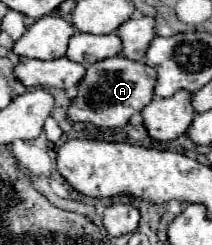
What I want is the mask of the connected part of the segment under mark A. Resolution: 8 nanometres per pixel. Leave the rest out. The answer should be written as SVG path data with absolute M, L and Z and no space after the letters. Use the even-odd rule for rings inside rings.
M124 55L108 57L88 67L84 81L78 85L78 95L68 107L70 121L90 121L104 129L116 129L130 121L132 113L142 111L154 99L156 69L140 61L128 61Z

